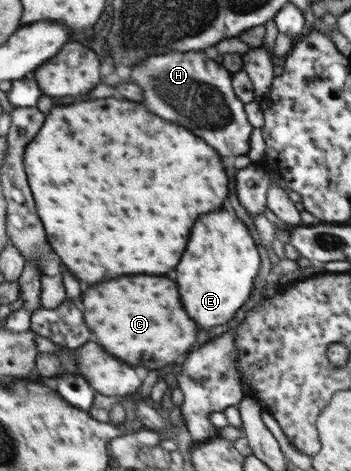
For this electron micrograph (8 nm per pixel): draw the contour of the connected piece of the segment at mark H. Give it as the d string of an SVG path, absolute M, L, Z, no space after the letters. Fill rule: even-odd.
M187 51L145 59L131 67L131 79L141 87L143 103L147 103L155 115L163 115L163 119L171 119L173 123L183 123L187 131L203 135L203 139L207 139L207 143L211 143L211 147L221 155L246 155L252 131L243 113L244 103L239 98L235 99L236 95L231 91L229 71L225 71L221 63L217 65L217 61L207 59L206 53Z

